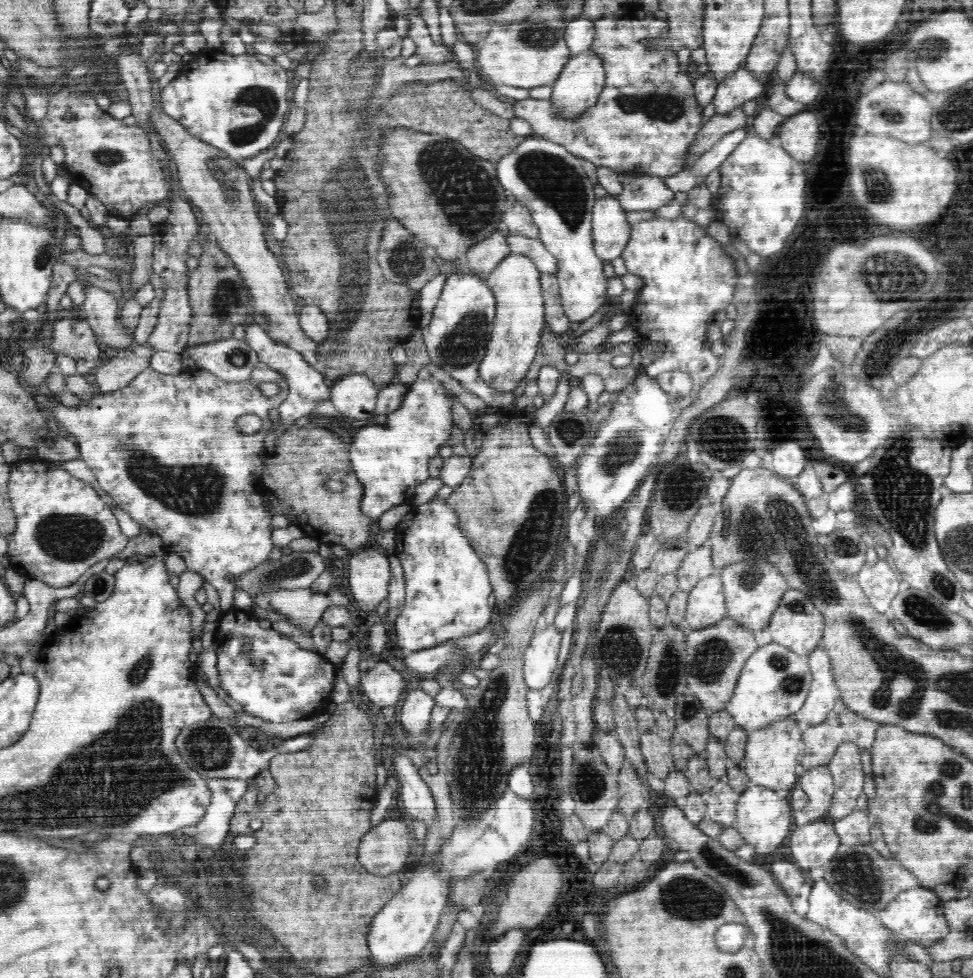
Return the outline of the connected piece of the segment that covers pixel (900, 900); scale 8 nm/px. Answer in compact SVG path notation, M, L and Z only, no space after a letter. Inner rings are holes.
M912 888L902 892L894 901L892 901L884 910L876 914L879 920L896 934L900 934L903 940L910 940L912 944L924 944L929 947L936 941L941 941L951 930L948 926L944 913L942 912L942 901L933 892L932 889Z

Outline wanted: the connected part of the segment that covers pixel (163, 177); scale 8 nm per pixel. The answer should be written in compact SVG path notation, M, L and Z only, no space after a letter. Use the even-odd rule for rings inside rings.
M65 86L56 89L41 126L43 146L48 149L62 146L65 156L62 165L72 182L99 197L110 215L131 219L143 212L142 206L158 205L168 198L170 178L152 152L147 132L137 124L128 126L123 120L107 118L107 112L98 107L95 95L76 94ZM66 112L72 112L74 117L66 119Z

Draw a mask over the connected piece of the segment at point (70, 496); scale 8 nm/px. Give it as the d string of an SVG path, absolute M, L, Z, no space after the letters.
M22 459L18 460L15 464L11 465L11 471L9 476L9 481L7 484L7 493L9 494L9 499L12 505L12 510L17 518L17 525L15 531L6 535L5 538L8 542L8 553L5 557L7 566L19 572L22 576L28 579L40 580L43 583L48 584L54 588L64 588L64 586L72 586L76 584L76 581L88 568L94 566L96 562L104 560L109 556L118 556L120 552L123 552L128 544L128 537L122 533L119 522L113 513L113 510L108 507L108 504L102 500L98 492L92 488L89 483L86 483L80 478L76 478L66 471L64 468L56 468L56 465L46 461L45 459Z

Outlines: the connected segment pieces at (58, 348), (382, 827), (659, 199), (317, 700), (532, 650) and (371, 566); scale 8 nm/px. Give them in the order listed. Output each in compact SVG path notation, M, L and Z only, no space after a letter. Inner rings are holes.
M63 318L53 323L53 344L51 350L58 355L74 359L78 375L94 372L98 367L99 346L96 335L87 319Z
M383 820L377 826L369 830L368 835L360 841L357 852L360 864L370 873L376 876L388 876L392 873L405 870L408 867L408 854L413 845L412 836L408 824L402 820Z
M655 174L636 175L629 184L623 184L621 194L616 195L619 205L627 212L653 210L674 199L675 192L664 184L663 177Z
M235 606L222 612L218 618L218 627L214 632L214 642L211 648L217 654L217 669L222 690L234 702L242 704L244 710L270 722L292 722L302 720L302 718L318 717L327 712L331 706L332 684L334 684L338 669L335 664L318 652L301 648L298 643L272 628L261 628L258 622L259 619L253 614ZM244 643L248 647L246 652L241 650Z
M553 624L541 632L534 632L523 653L523 677L529 690L542 690L552 682L558 668L560 638L562 632L558 632Z
M374 550L353 556L349 561L349 584L355 606L364 612L376 610L378 604L388 596L390 577L386 556Z

